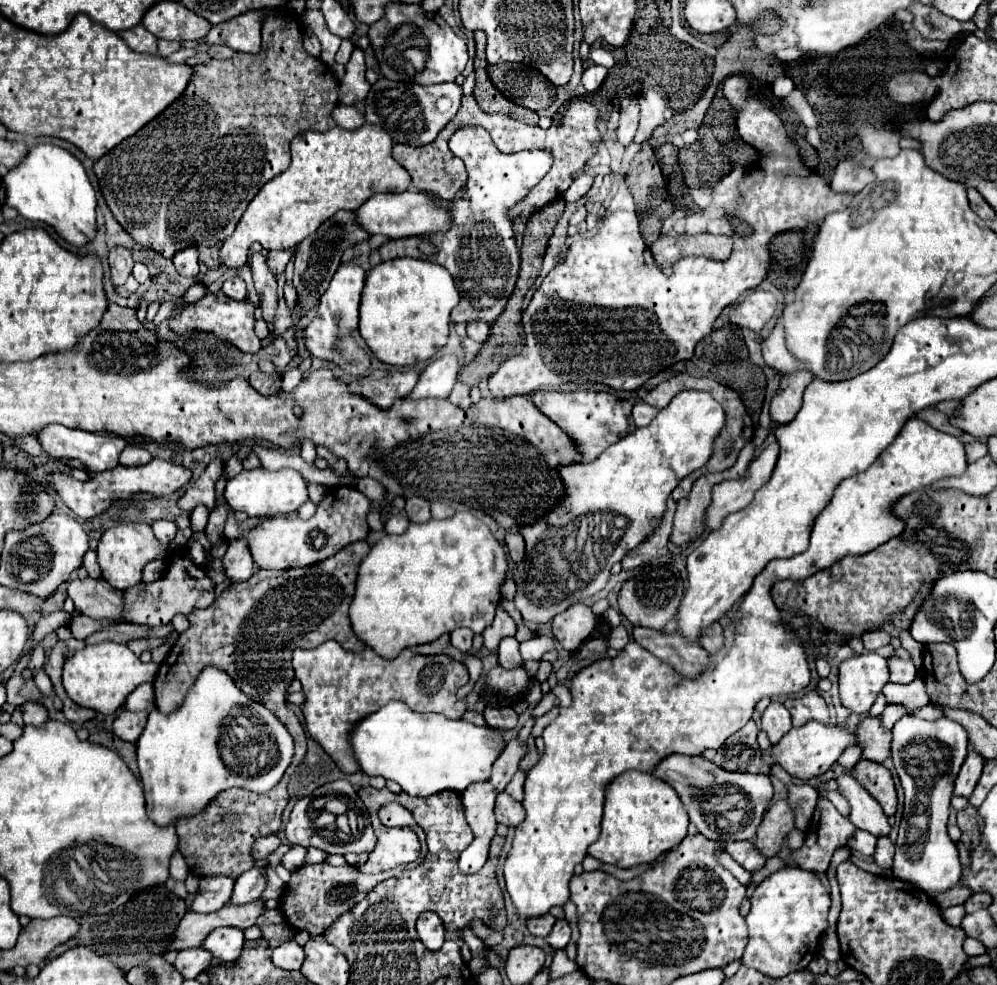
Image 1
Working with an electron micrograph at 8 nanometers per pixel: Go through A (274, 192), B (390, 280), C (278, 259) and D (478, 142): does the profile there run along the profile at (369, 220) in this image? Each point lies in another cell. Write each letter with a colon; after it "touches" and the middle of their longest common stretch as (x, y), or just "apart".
A: touches (381, 192)
B: apart
C: apart
D: touches (428, 233)

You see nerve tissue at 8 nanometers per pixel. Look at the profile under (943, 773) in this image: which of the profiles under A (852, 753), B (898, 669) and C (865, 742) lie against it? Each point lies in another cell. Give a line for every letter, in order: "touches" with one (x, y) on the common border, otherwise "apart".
A: apart
B: apart
C: touches (890, 743)

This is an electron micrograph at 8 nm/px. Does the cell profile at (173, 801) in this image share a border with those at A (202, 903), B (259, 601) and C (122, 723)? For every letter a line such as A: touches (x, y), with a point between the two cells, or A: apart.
A: apart
B: touches (247, 696)
C: touches (143, 729)

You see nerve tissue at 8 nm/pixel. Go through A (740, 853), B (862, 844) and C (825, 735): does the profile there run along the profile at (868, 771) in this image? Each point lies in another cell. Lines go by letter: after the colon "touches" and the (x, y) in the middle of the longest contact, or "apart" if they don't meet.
A: apart
B: apart
C: apart

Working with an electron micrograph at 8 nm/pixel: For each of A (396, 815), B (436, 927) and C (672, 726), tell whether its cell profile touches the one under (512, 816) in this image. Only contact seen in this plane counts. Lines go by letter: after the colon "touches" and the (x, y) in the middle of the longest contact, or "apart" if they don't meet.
A: apart
B: apart
C: touches (524, 813)

